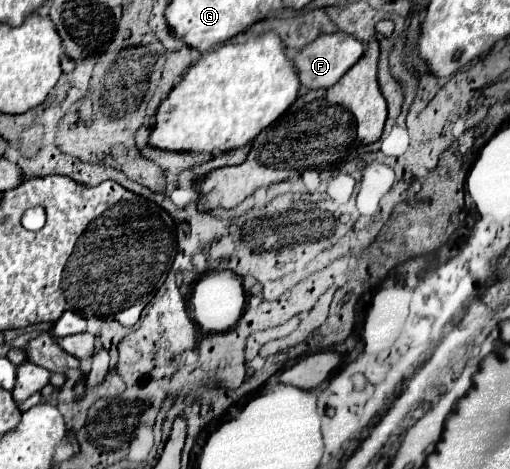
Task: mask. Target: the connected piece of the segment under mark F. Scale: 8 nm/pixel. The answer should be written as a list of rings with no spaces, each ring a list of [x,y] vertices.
[[[345,32],[323,34],[311,44],[307,44],[305,48],[301,48],[301,52],[293,58],[293,64],[299,72],[299,82],[305,88],[331,88],[363,56],[363,52],[365,52],[365,46],[357,38]]]

